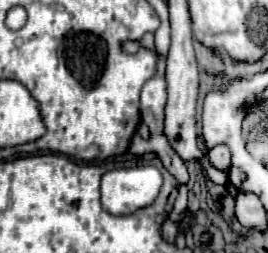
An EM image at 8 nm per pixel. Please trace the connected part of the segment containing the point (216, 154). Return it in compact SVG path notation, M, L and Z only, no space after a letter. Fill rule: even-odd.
M216 145L214 149L210 149L208 159L216 169L228 173L228 169L230 169L230 149L226 145Z

